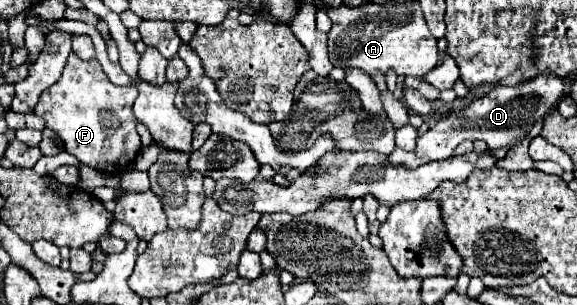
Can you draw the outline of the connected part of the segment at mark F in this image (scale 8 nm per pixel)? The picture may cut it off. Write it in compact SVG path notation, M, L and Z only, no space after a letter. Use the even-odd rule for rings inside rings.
M72 53L60 81L40 95L34 113L46 121L46 127L62 139L64 149L78 161L108 175L120 175L142 147L136 119L132 117L136 95L138 89L134 85L114 85L102 71L98 59L84 61Z

